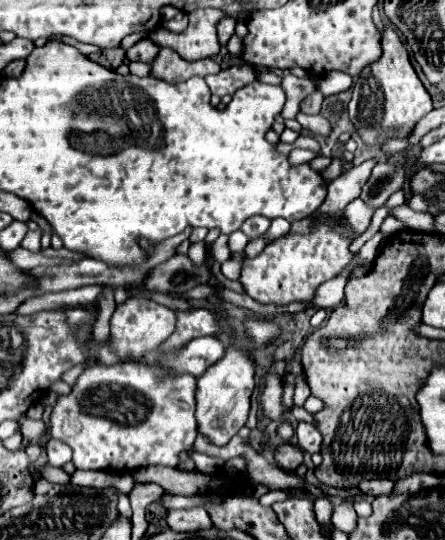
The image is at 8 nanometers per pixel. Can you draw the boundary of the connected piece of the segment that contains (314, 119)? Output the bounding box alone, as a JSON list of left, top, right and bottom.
[296,112,332,136]

